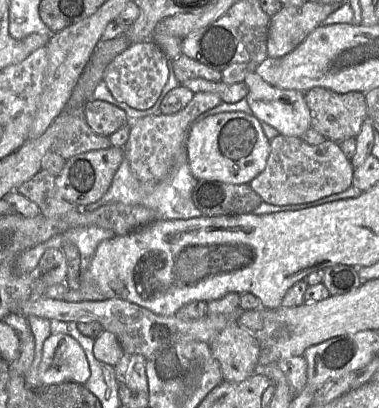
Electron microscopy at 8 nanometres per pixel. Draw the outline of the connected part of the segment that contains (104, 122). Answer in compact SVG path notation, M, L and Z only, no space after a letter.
M89 99L84 104L84 115L95 133L107 137L130 122L123 109L103 100Z

